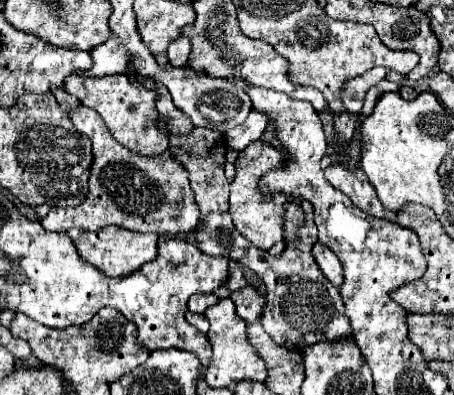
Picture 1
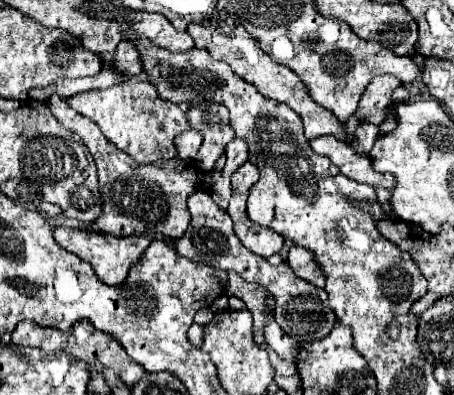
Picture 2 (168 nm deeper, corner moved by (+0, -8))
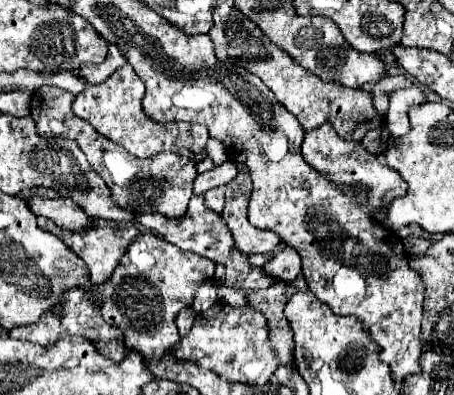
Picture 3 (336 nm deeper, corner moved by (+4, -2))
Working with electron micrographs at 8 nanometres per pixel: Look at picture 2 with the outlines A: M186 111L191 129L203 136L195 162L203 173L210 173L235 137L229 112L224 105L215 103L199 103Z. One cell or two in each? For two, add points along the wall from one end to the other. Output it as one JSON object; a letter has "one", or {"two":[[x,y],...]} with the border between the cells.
{"A":"one"}

